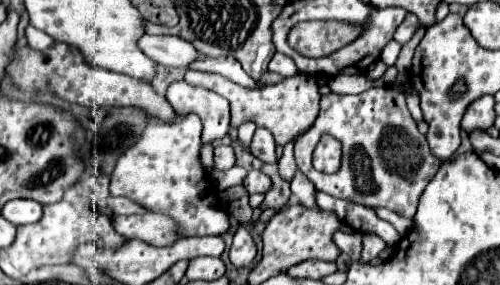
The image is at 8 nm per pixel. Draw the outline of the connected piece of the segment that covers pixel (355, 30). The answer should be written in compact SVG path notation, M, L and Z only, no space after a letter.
M306 21L296 24L288 35L289 45L307 57L325 57L353 43L363 33L363 25L344 21Z

